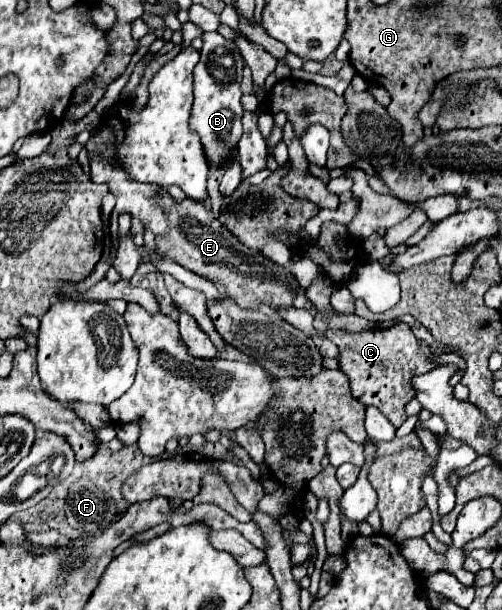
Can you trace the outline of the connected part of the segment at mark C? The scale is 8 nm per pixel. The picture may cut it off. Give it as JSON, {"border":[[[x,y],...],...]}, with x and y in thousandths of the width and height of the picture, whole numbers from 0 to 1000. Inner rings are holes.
{"border":[[[809,530],[785,533],[777,539],[745,536],[713,546],[685,539],[653,539],[649,552],[673,569],[677,608],[697,625],[701,651],[721,657],[725,664],[753,667],[785,700],[797,700],[809,690],[805,667],[829,648],[821,621],[873,602],[869,595],[853,592],[853,585],[837,575],[837,559],[825,552],[821,539]]]}

